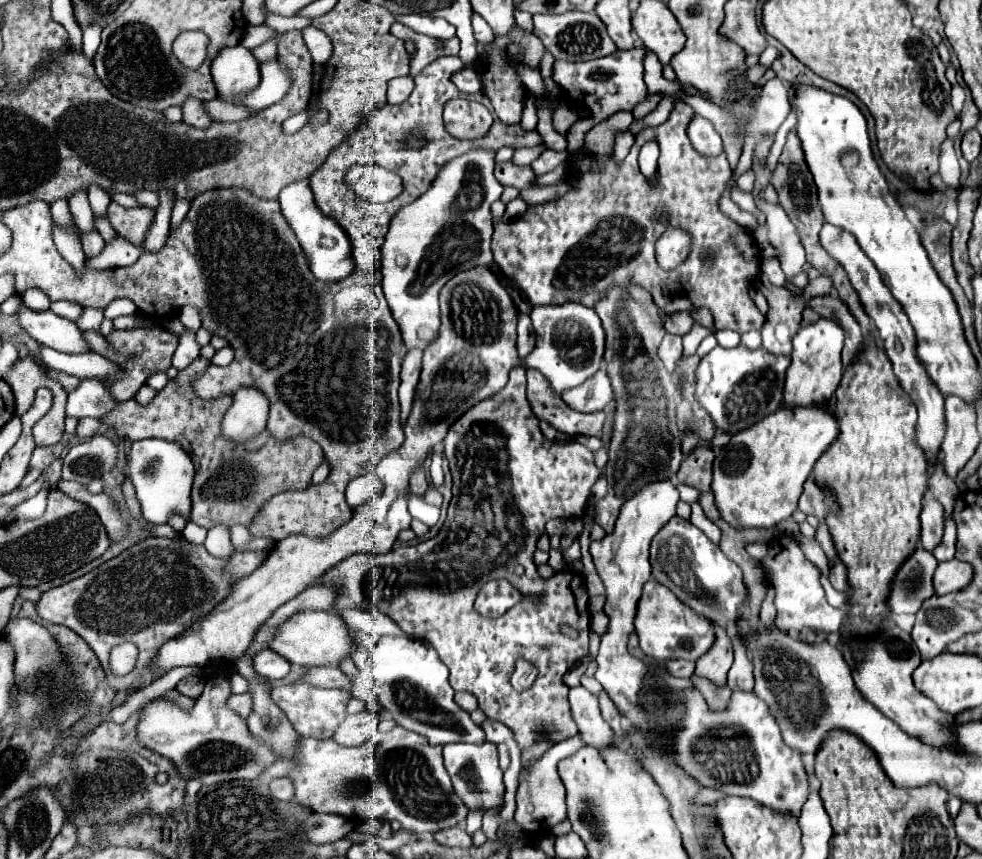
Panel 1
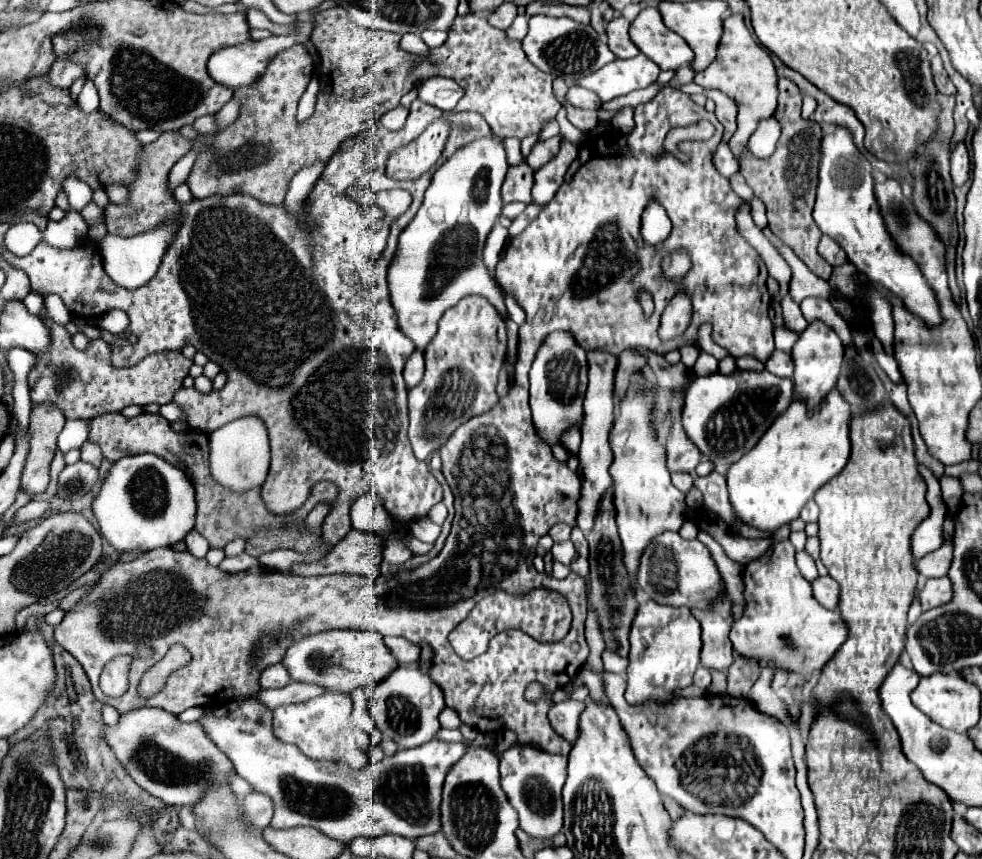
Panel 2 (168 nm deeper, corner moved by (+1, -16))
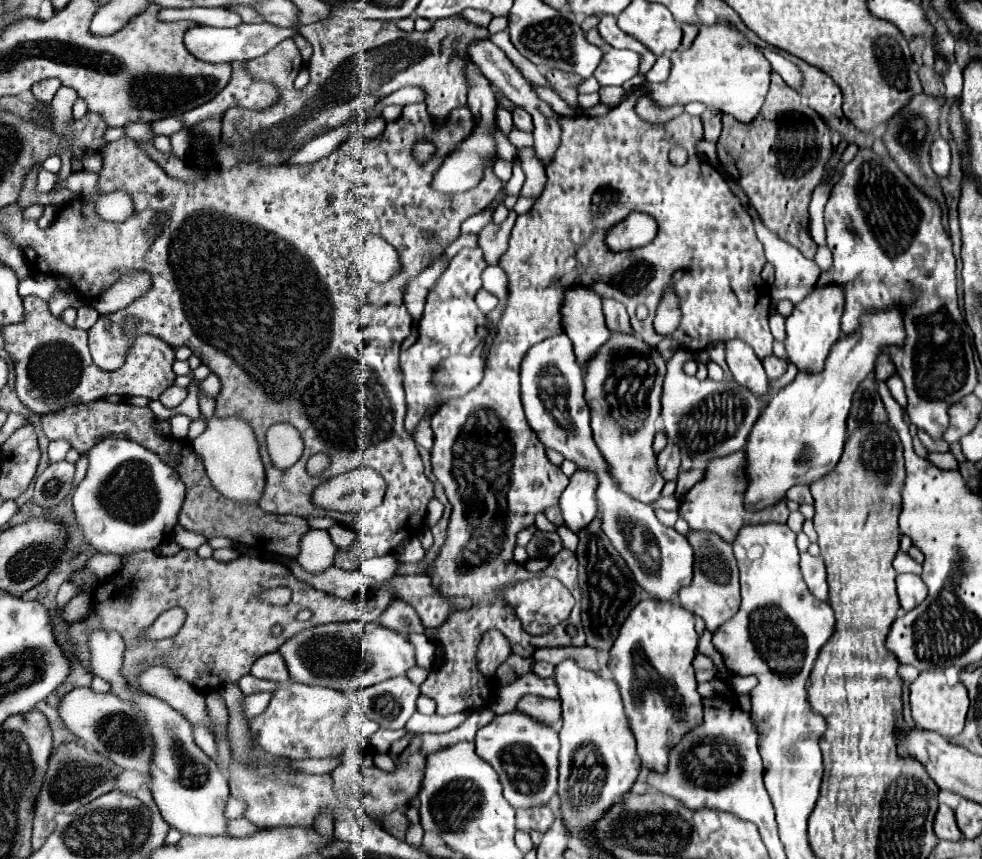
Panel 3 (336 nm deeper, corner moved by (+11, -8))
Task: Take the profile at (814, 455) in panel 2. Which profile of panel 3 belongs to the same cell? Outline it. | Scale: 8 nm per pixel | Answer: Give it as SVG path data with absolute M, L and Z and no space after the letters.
M898 304L888 306L886 310L872 310L862 314L860 330L854 330L850 334L844 334L834 346L832 352L826 358L824 370L818 374L798 372L798 376L792 380L792 384L784 386L778 394L772 396L760 418L756 420L750 440L746 444L748 452L748 464L746 472L750 476L750 486L744 494L744 506L746 510L764 510L776 502L780 502L788 488L796 484L812 484L826 476L836 464L842 454L842 436L846 438L846 418L852 406L852 396L858 390L858 384L874 370L876 358L884 352L886 346L902 346L906 340L904 332L904 308Z

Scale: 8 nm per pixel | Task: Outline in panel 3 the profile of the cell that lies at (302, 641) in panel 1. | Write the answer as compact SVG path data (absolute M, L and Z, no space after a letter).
M338 622L308 628L284 642L280 654L294 682L328 686L344 694L380 684L392 676L406 676L406 672L416 666L414 646L408 636L384 628L378 622Z

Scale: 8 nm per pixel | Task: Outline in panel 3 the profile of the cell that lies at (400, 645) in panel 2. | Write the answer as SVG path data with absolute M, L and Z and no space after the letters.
M408 634L408 638L416 648L416 662L422 668L432 670L438 662L438 648L436 648L434 640L430 640L426 634Z

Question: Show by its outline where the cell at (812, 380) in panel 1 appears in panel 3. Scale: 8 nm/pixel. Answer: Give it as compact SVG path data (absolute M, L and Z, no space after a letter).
M824 284L814 286L812 292L794 306L792 314L786 318L786 352L788 360L798 366L800 372L820 372L824 368L824 360L840 338L840 318L844 312L844 286L840 284Z

